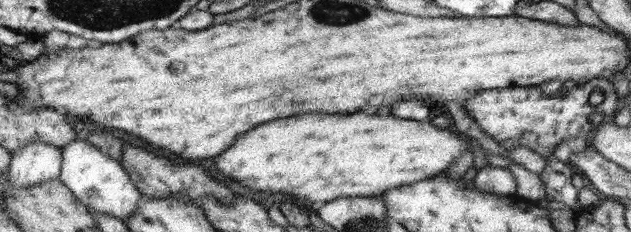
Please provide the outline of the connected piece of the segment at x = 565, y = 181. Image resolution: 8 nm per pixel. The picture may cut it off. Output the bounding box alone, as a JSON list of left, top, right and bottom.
[540,152,579,209]

